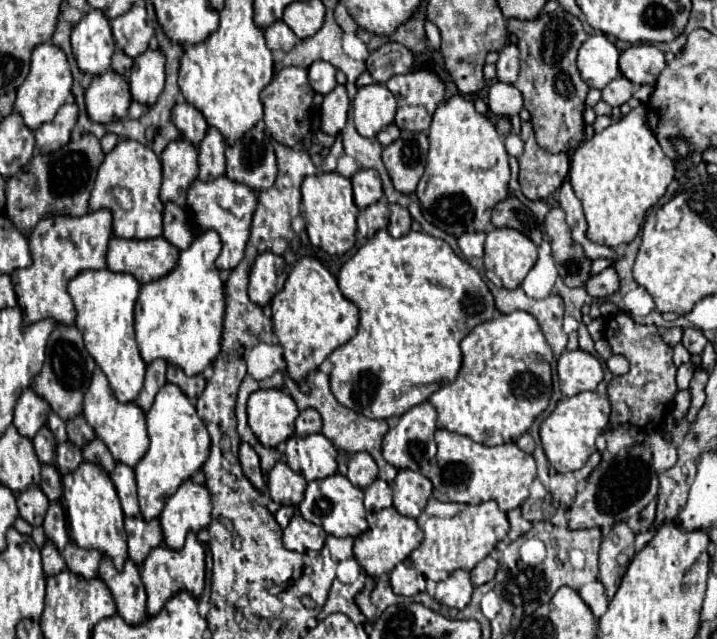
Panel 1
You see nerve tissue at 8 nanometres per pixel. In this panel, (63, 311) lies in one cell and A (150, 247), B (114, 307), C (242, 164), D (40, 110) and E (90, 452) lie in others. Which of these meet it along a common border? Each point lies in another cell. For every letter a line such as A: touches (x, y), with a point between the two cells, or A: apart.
A: touches (106, 250)
B: touches (69, 293)
C: apart
D: apart
E: apart

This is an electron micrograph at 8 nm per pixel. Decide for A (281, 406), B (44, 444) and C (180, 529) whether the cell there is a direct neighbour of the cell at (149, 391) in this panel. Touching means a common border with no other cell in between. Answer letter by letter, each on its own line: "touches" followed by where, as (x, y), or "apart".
A: apart
B: apart
C: apart

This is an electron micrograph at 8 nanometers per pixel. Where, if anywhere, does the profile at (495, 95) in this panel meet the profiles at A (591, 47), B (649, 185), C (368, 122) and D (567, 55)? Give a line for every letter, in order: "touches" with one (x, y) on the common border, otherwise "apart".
A: apart
B: apart
C: apart
D: touches (519, 92)

